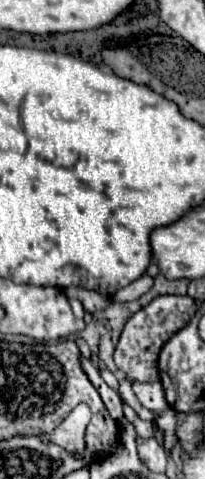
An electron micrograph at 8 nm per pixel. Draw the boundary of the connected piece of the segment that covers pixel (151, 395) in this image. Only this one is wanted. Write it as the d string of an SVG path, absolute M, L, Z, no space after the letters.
M133 382L133 392L137 396L137 400L145 408L149 408L155 415L159 415L167 408L165 394L163 394L163 386L161 382L151 382L151 384L141 384L141 382Z

